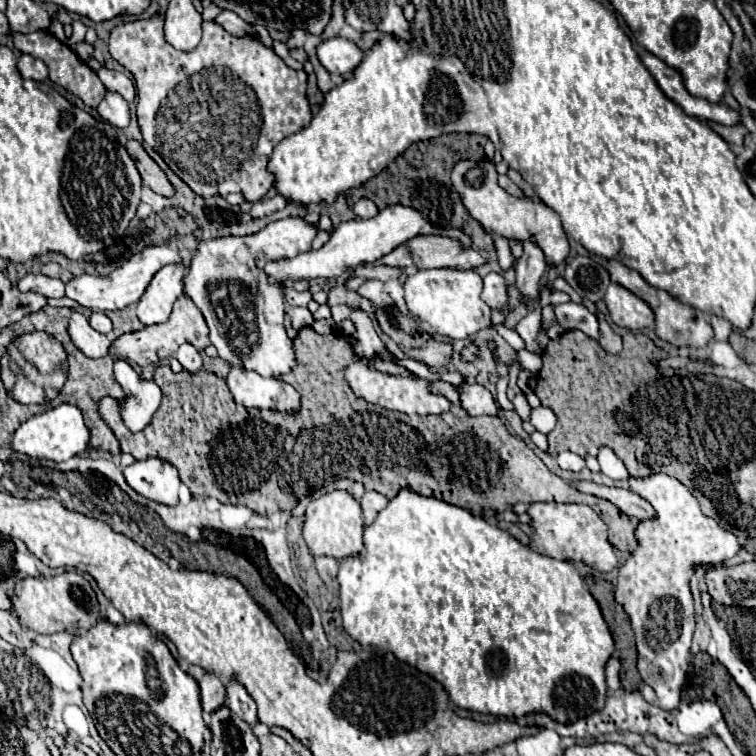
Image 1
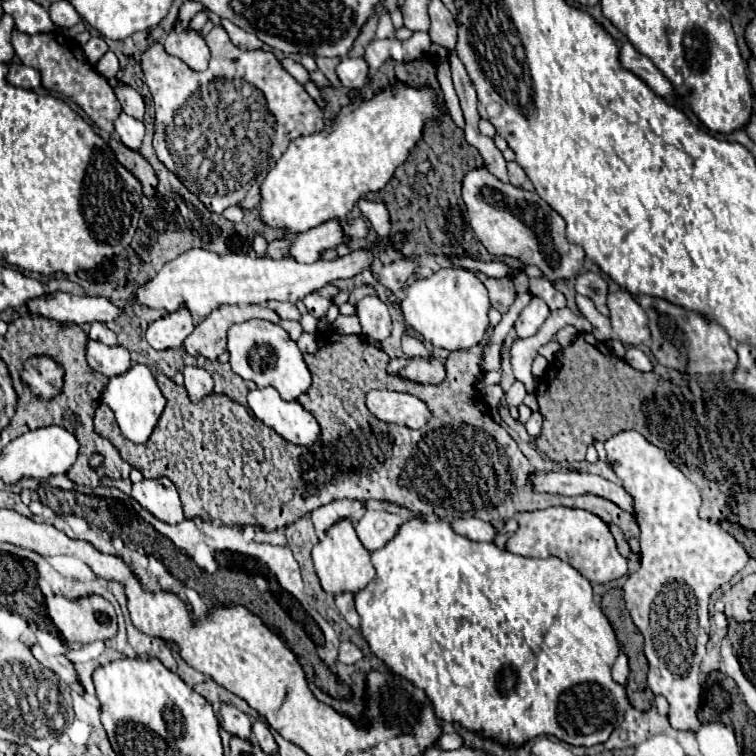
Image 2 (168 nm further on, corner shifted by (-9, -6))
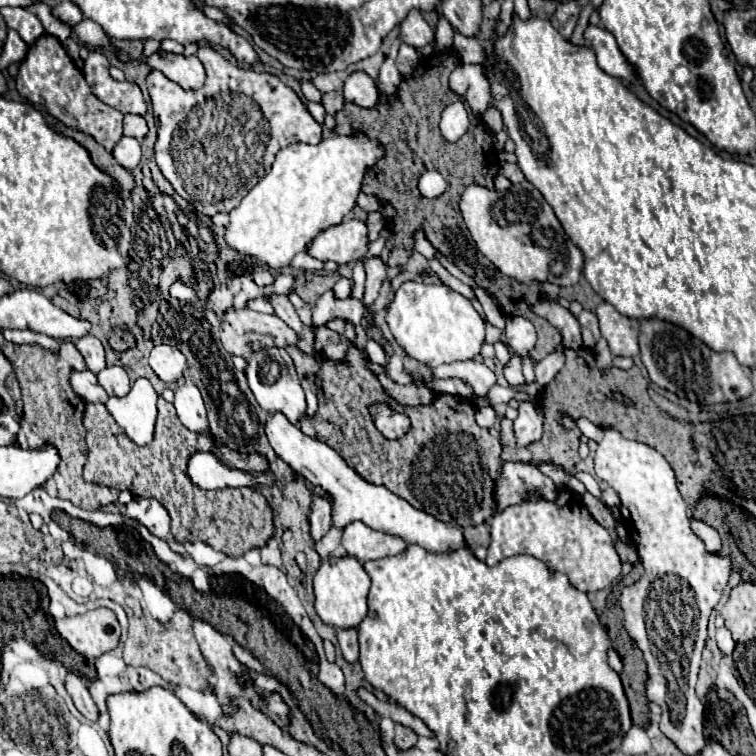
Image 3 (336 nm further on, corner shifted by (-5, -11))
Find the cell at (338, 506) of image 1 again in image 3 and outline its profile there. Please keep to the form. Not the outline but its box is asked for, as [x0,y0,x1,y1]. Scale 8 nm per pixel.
[313,556,371,630]

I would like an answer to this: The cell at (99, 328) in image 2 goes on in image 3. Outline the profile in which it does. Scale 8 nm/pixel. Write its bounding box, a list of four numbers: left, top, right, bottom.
[75,334,105,374]

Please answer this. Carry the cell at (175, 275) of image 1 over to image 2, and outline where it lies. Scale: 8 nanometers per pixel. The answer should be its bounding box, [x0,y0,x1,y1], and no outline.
[147,305,193,349]

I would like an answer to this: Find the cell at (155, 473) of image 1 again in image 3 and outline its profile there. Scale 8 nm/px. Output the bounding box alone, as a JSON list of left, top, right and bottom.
[125,496,171,540]

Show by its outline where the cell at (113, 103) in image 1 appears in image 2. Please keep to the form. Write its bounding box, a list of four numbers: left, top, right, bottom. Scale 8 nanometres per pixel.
[115,113,145,149]

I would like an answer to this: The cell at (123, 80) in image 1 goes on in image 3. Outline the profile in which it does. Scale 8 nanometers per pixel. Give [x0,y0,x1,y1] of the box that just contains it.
[123,114,147,138]

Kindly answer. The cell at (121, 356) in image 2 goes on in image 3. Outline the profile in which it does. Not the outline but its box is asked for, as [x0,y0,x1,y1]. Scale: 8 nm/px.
[99,366,129,396]

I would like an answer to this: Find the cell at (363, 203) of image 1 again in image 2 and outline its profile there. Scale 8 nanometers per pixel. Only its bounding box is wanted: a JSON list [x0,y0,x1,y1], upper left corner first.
[359,199,391,237]

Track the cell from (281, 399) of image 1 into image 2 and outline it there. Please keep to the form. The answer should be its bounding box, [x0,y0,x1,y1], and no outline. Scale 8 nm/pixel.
[247,387,319,445]

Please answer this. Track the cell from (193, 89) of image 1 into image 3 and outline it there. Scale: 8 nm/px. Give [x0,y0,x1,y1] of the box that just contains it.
[147,46,321,216]

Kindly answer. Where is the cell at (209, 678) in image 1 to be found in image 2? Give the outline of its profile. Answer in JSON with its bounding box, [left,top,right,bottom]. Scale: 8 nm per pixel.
[217,703,251,739]

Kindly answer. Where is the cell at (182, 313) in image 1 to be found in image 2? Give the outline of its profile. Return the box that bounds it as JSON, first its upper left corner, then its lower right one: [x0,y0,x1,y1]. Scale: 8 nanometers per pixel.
[181,305,279,361]

